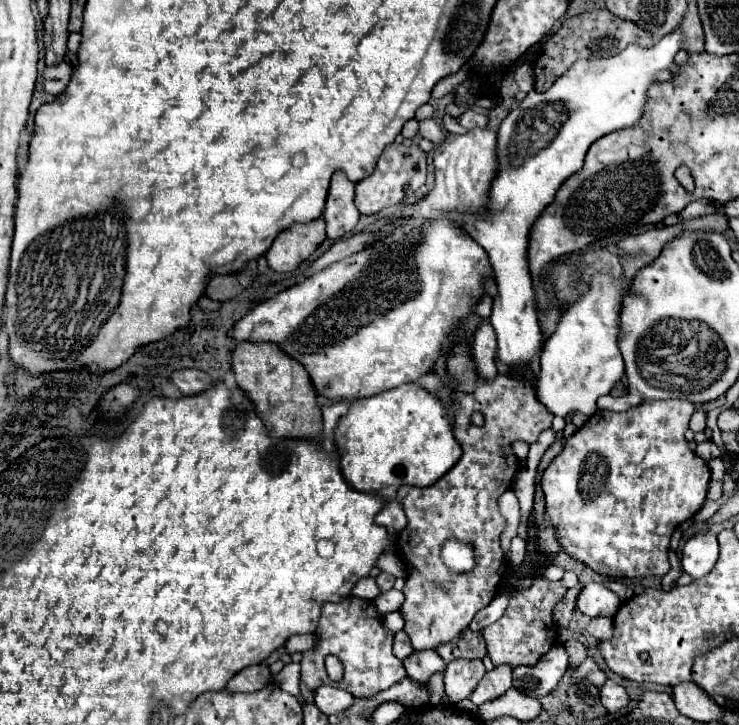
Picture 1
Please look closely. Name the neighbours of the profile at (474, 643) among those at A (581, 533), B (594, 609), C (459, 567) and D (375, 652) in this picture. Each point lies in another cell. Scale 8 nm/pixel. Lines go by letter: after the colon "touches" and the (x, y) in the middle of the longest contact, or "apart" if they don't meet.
A: apart
B: apart
C: apart
D: apart

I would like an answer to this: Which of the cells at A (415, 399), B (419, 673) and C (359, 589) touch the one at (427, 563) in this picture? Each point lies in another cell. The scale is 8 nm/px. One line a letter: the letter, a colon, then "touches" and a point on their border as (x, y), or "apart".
A: touches (448, 470)
B: touches (425, 649)
C: apart

